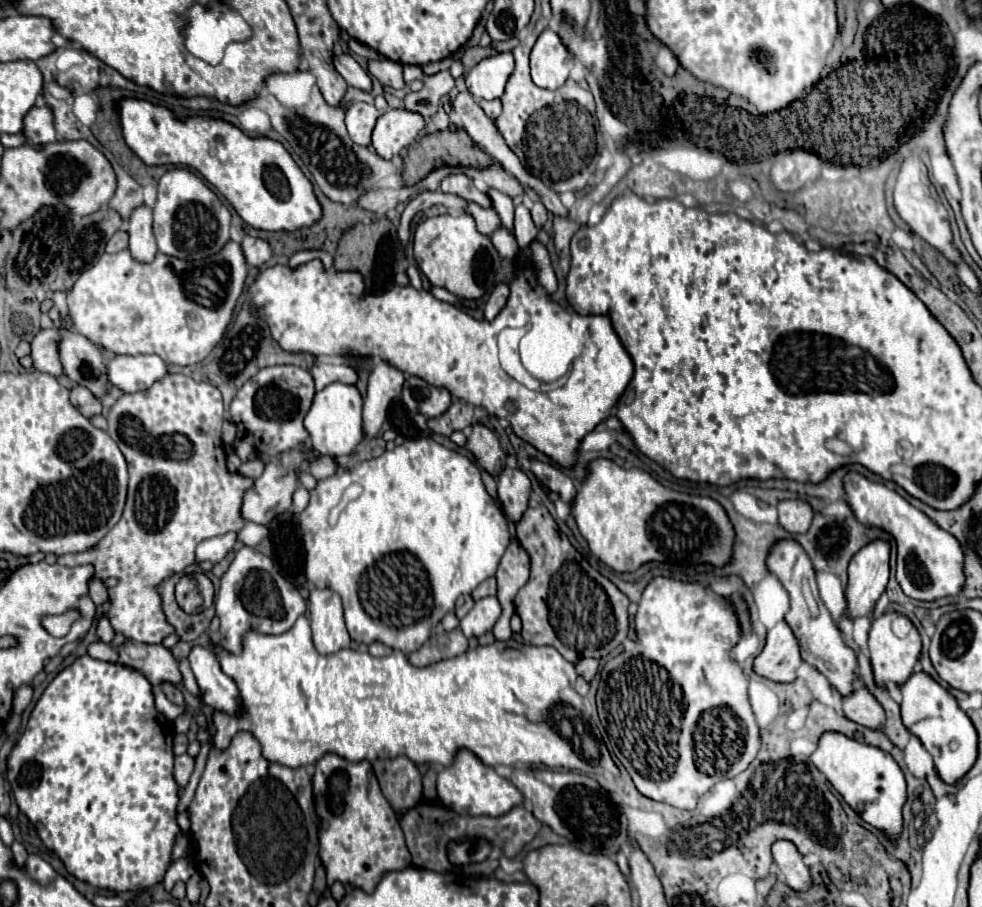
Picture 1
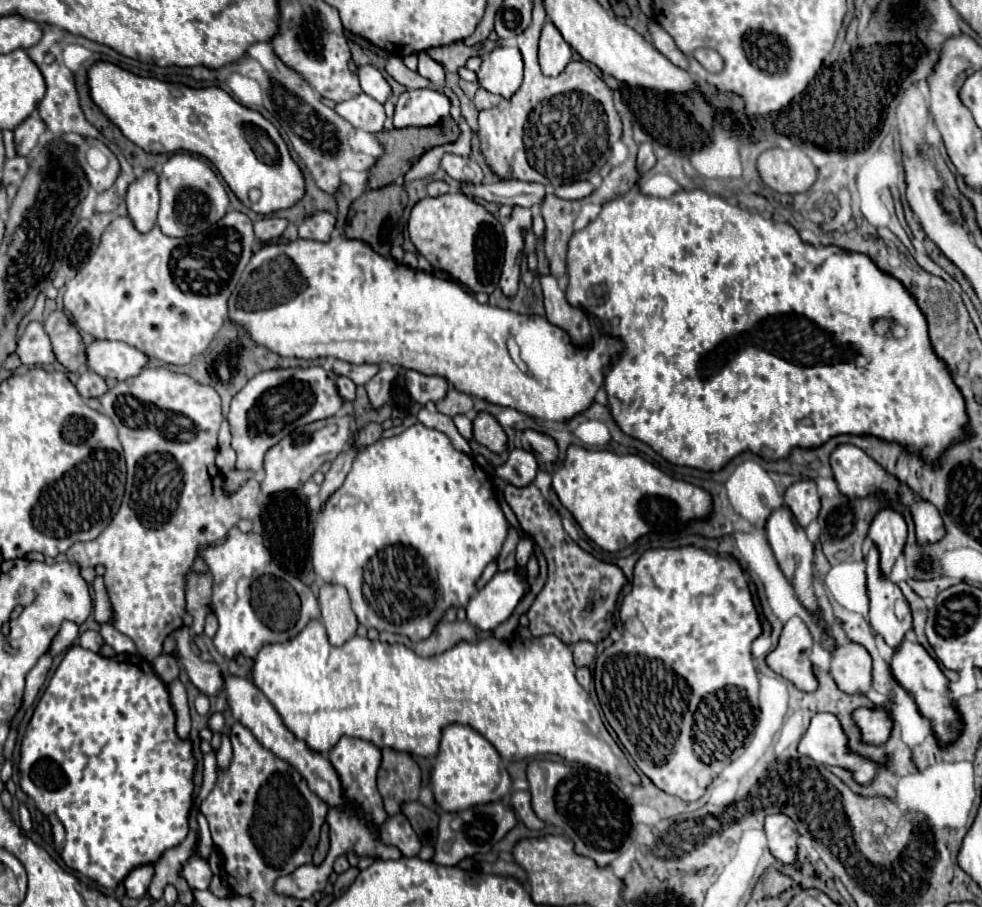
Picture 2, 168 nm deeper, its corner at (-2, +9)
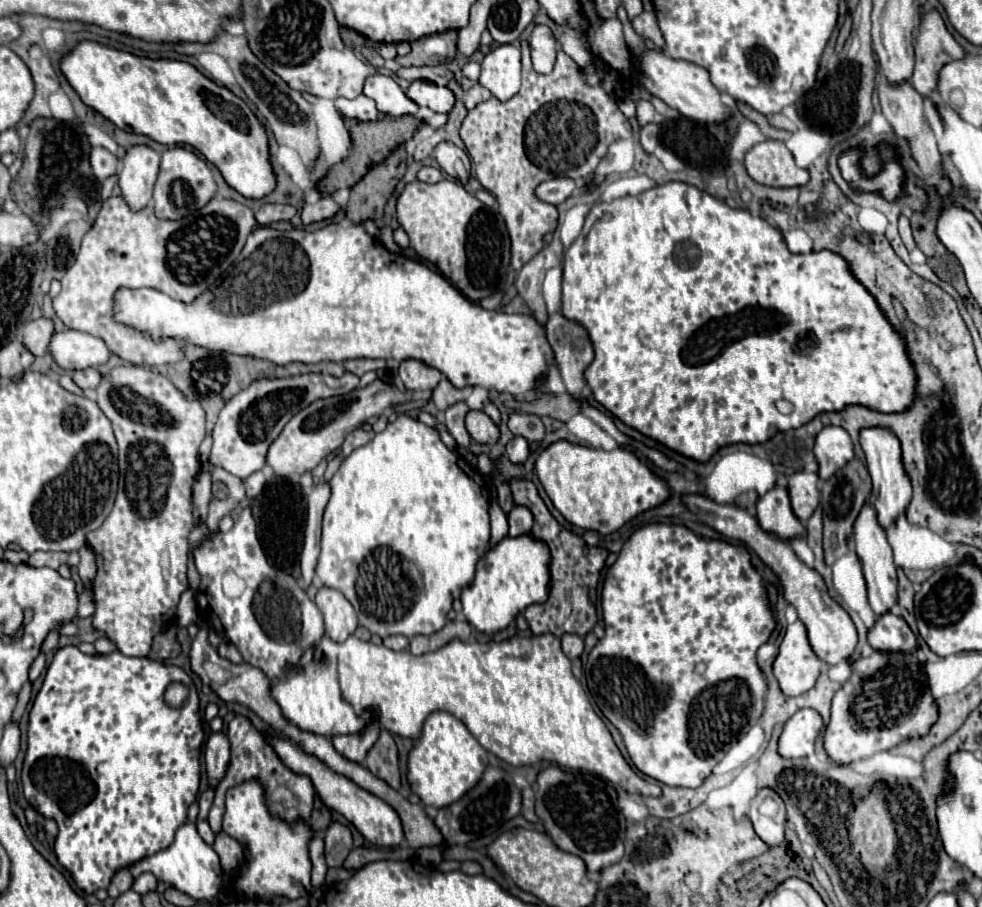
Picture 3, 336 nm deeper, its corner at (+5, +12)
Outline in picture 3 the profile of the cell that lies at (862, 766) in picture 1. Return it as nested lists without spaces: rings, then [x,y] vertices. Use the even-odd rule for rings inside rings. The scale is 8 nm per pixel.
[[[815,709],[797,711],[783,727],[779,753],[783,757],[809,757],[815,753],[815,741],[823,729],[823,719]]]

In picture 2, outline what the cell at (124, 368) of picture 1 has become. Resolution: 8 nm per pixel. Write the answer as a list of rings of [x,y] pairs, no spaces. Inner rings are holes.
[[[94,340],[84,346],[86,368],[96,372],[102,378],[124,380],[136,376],[148,362],[146,354],[140,350],[132,350],[132,346],[124,342],[110,340]]]

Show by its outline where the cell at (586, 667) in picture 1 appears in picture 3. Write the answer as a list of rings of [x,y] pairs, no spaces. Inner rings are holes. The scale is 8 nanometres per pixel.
[[[563,635],[561,643],[563,643],[563,653],[569,659],[577,659],[583,653],[583,639],[579,635]]]

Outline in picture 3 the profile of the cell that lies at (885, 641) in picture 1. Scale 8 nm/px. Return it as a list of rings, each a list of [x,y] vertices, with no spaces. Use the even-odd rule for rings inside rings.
[[[867,503],[853,527],[853,537],[855,537],[855,551],[863,563],[863,575],[867,581],[867,593],[869,593],[869,605],[877,617],[885,615],[885,611],[891,611],[891,607],[897,603],[897,575],[895,575],[895,563],[893,563],[893,553],[887,543],[885,531],[879,527],[875,519],[875,509]]]

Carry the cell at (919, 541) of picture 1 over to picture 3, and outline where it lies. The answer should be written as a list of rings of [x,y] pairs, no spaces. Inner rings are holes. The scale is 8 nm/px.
[[[825,427],[815,441],[815,457],[819,463],[819,477],[825,481],[833,477],[845,461],[853,459],[853,441],[841,427]]]

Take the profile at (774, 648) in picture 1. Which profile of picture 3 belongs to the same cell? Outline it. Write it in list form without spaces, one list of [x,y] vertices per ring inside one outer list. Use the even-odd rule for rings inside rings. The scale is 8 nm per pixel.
[[[801,621],[787,625],[785,637],[773,663],[773,673],[781,685],[781,691],[791,697],[803,695],[815,685],[821,667],[821,659],[817,659],[809,645],[805,625]]]

